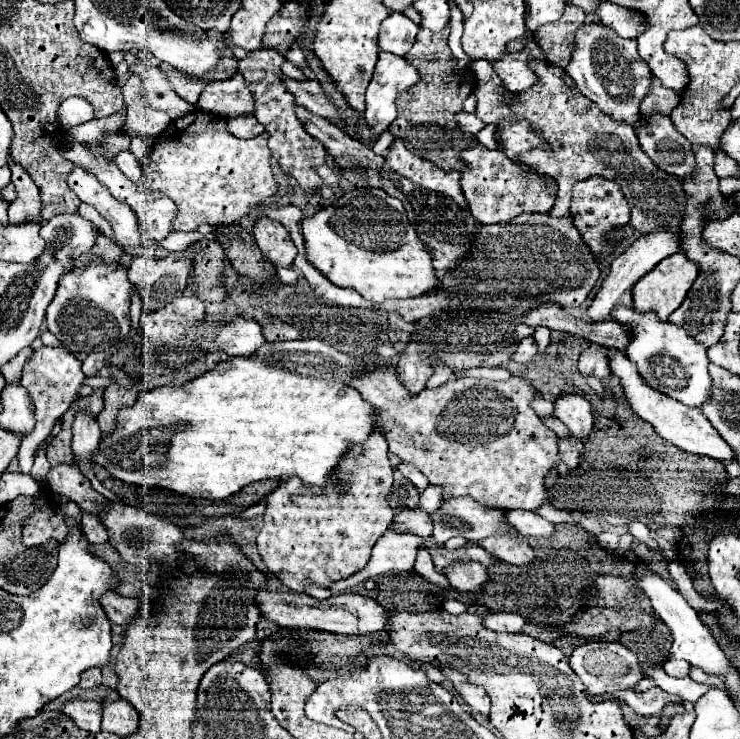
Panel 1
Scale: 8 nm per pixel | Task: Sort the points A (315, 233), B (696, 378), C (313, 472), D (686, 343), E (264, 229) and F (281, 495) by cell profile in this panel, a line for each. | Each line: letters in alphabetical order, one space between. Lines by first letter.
A
B D
C
E
F

